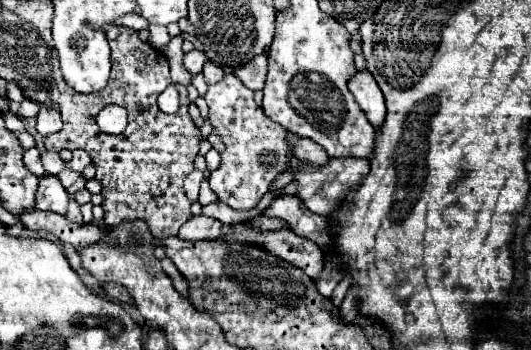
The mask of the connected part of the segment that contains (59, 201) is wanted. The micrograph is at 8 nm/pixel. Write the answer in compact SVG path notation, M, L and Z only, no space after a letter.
M42 176L36 192L36 208L46 210L46 212L56 212L56 214L66 214L68 212L68 202L70 196L60 184L56 176Z

